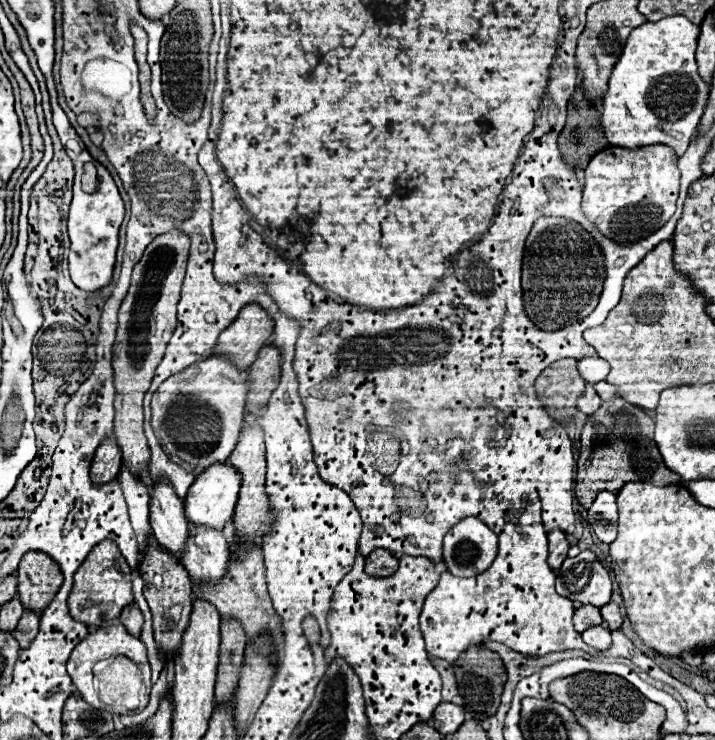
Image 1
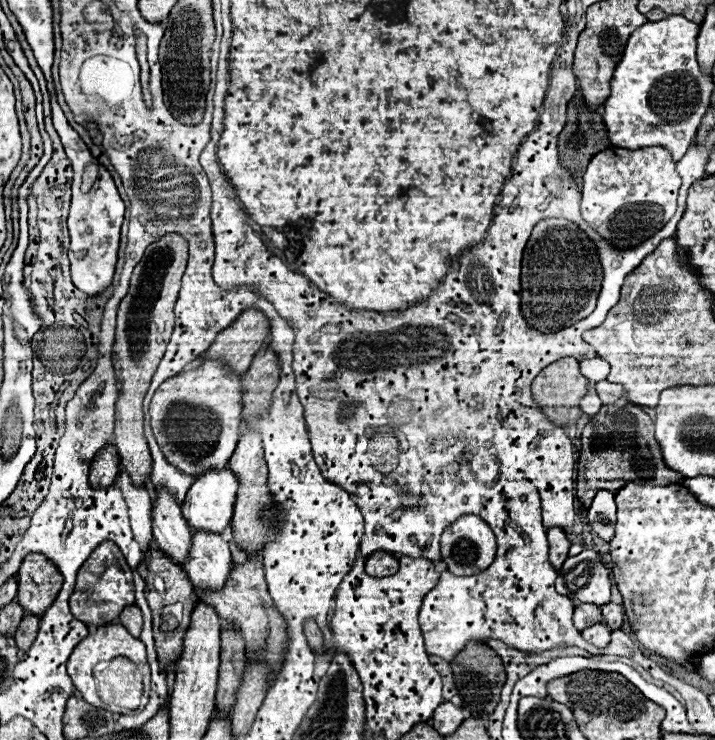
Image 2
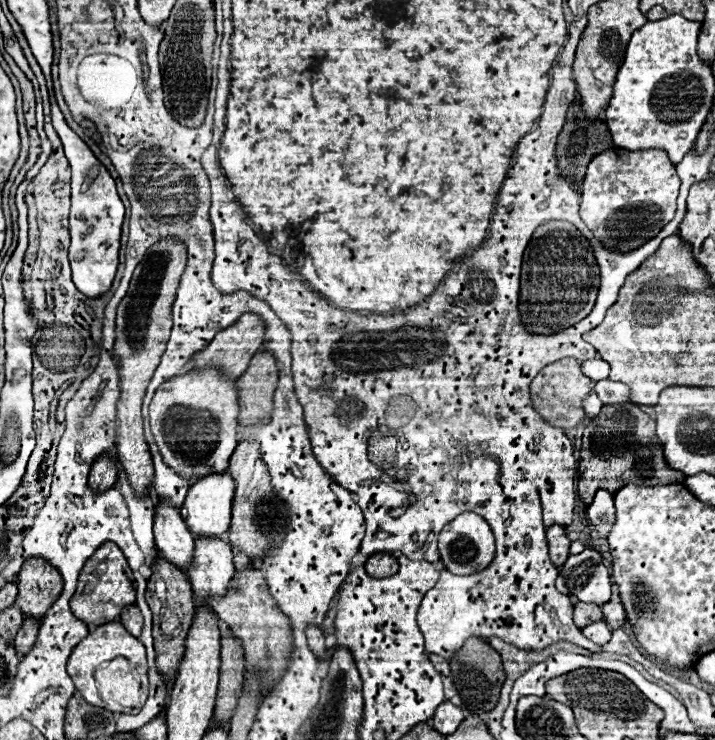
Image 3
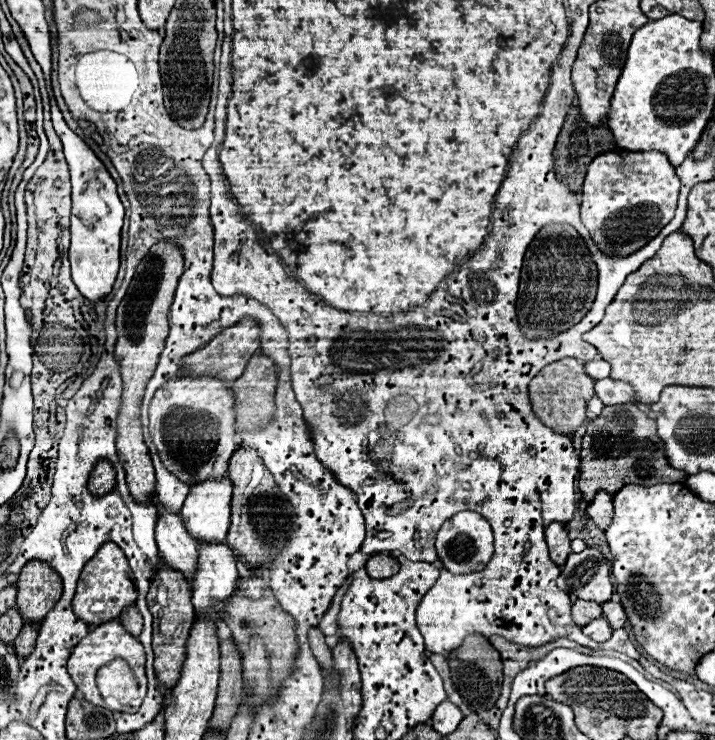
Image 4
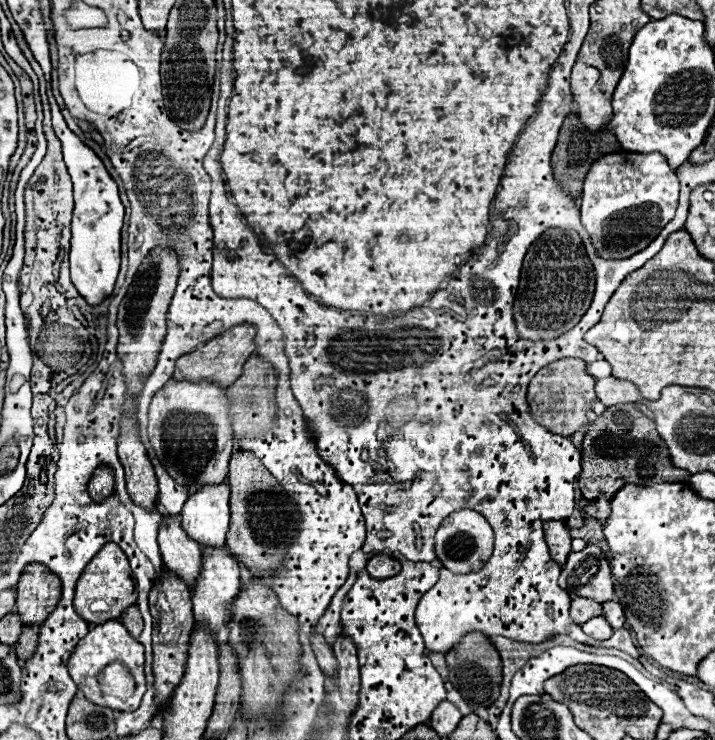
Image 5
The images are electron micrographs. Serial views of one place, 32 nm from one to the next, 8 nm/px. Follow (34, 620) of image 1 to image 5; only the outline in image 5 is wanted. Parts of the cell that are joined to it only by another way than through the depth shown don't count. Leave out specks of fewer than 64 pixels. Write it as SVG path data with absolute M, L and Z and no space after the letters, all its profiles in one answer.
M30 626L30 628L24 628L18 642L16 642L16 656L20 662L26 662L34 656L38 648L38 626Z

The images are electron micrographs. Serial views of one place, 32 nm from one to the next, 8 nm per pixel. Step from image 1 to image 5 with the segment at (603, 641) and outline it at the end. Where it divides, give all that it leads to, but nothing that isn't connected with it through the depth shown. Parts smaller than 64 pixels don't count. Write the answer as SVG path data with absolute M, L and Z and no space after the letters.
M594 616L594 618L590 618L588 622L582 624L582 630L584 630L588 636L596 638L596 640L606 640L606 638L612 636L612 628L610 628L610 624L606 622L604 616Z

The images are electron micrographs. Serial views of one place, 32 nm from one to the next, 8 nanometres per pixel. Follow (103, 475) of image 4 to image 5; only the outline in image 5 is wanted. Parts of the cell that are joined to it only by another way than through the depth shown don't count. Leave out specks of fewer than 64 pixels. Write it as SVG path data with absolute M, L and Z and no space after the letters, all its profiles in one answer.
M100 466L96 470L96 474L92 476L92 480L88 484L88 492L90 492L90 498L94 502L102 502L104 498L112 496L114 478L112 478L112 470L108 470L108 466Z

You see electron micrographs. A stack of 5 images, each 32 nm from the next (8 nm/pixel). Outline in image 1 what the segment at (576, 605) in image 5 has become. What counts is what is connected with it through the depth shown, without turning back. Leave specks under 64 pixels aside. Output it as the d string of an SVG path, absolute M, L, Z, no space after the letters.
M584 604L580 608L576 608L574 612L574 626L578 632L584 632L588 626L596 626L602 624L602 616L600 616L600 608L592 606L592 604Z

